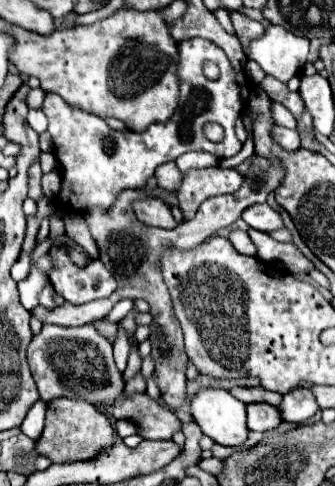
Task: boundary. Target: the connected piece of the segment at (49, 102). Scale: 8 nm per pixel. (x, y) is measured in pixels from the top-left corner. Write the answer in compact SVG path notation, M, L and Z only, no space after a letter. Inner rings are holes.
M190 38L178 44L178 76L180 76L180 104L174 116L166 124L152 124L144 132L116 132L102 118L70 108L60 96L46 94L44 114L48 118L48 132L54 142L54 156L60 164L62 188L56 194L56 202L76 214L86 214L94 206L108 210L116 196L128 188L144 188L146 180L154 176L154 170L178 156L202 150L216 158L236 156L242 142L234 134L236 118L240 118L250 94L252 82L246 76L236 74L224 50L204 38ZM204 62L214 62L220 68L220 78L210 80L204 76ZM218 122L224 128L222 142L210 142L204 136L204 124Z

